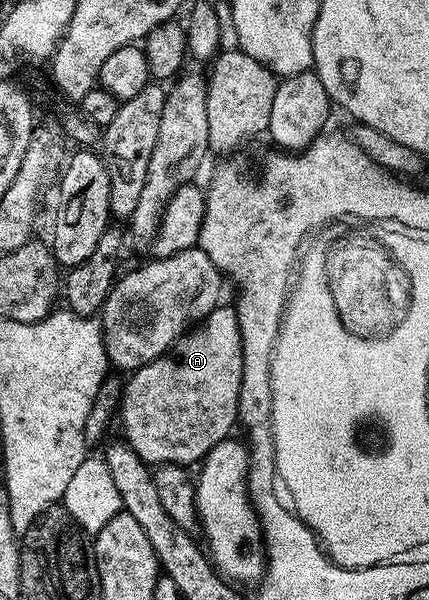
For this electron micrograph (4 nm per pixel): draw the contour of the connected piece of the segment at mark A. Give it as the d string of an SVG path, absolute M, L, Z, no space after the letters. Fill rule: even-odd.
M221 303L199 325L188 330L161 357L146 363L124 381L118 421L124 424L123 440L144 461L145 465L195 466L218 443L233 436L238 422L238 391L242 387L242 335L238 331L236 310Z

